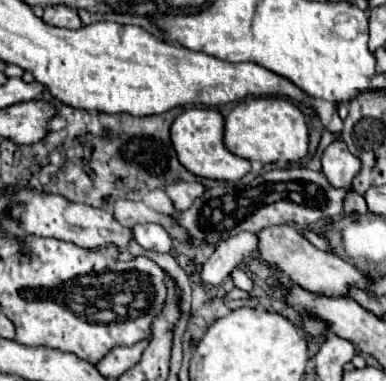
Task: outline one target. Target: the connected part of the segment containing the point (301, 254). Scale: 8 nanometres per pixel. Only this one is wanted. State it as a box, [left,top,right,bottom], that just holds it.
[257,226,369,296]

